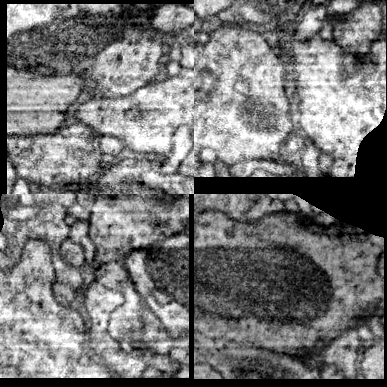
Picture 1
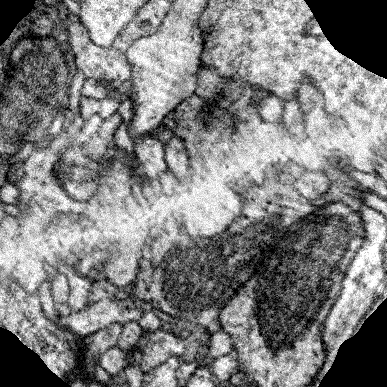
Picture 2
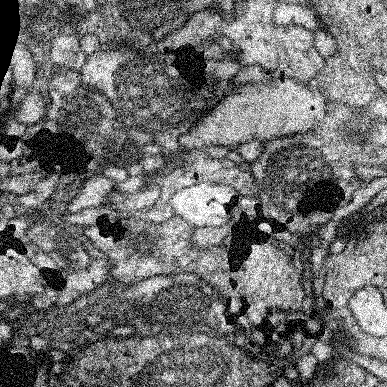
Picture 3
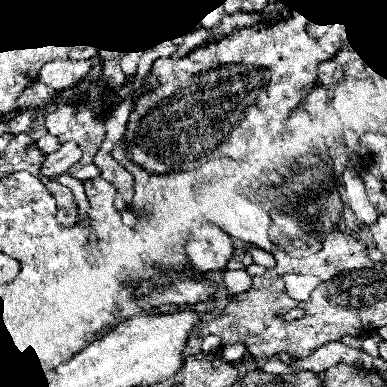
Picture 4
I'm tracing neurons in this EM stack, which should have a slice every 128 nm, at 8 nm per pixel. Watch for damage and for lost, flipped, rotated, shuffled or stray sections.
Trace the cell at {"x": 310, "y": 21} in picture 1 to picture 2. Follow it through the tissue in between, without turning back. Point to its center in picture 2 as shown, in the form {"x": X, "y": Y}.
{"x": 99, "y": 316}

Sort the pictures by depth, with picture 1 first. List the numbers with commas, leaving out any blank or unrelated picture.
1, 4, 2, 3

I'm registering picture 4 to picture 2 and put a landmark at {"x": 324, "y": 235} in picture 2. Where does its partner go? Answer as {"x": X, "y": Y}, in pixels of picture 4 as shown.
{"x": 165, "y": 133}

